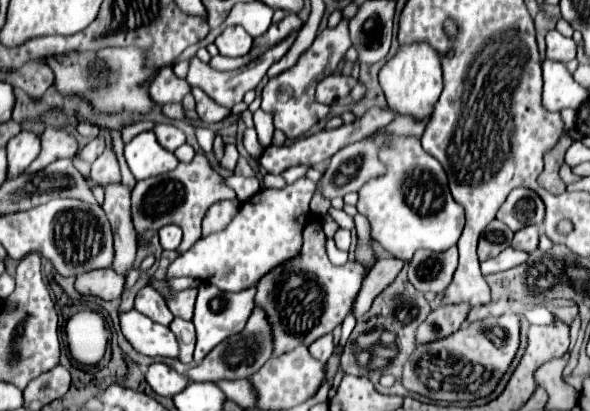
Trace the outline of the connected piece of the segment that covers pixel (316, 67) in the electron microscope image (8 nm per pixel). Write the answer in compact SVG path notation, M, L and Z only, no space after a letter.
M342 18L336 28L322 30L316 36L316 40L312 42L312 46L304 54L300 54L298 62L290 70L270 78L268 84L264 86L264 90L262 90L262 110L272 114L274 128L282 130L288 140L294 140L294 138L302 136L316 122L320 122L328 116L330 106L316 102L316 96L314 96L316 84L324 76L336 72L340 60L344 58L344 54L350 46L352 46L352 42L350 42L350 36L348 36L348 18Z

